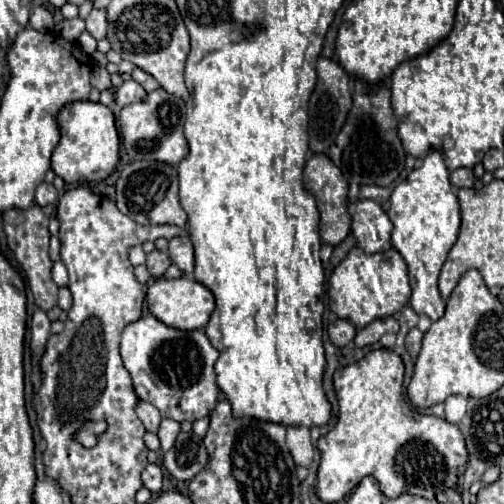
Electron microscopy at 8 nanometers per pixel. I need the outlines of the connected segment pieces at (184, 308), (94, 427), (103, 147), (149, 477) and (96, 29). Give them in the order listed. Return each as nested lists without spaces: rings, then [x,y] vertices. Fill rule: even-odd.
[[[184,276],[182,278],[176,278],[176,280],[158,278],[158,280],[150,282],[150,286],[148,286],[146,304],[148,304],[148,310],[160,322],[164,322],[170,328],[178,328],[178,330],[200,330],[210,320],[210,314],[214,310],[214,296],[200,282],[188,280]]]
[[[104,420],[98,422],[84,422],[80,432],[76,432],[76,440],[80,440],[80,444],[84,444],[84,448],[92,448],[98,444],[98,436],[104,434]]]
[[[84,100],[84,102],[66,104],[58,112],[56,120],[60,128],[60,142],[52,152],[54,174],[60,176],[68,184],[88,184],[88,182],[106,180],[114,172],[120,160],[118,156],[120,138],[118,138],[112,112],[102,104]]]
[[[148,464],[142,472],[142,482],[150,492],[160,492],[162,488],[162,470],[158,464]]]
[[[94,8],[90,12],[90,16],[86,18],[86,32],[92,34],[96,40],[102,40],[102,38],[106,38],[106,26],[108,26],[106,12]]]

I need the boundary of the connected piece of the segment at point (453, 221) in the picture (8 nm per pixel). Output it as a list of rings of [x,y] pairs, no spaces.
[[[432,150],[422,160],[422,166],[412,170],[408,178],[394,188],[388,216],[394,224],[392,246],[408,264],[408,276],[412,284],[410,304],[418,314],[426,314],[432,320],[438,320],[444,314],[444,302],[436,286],[438,274],[460,230],[460,206],[440,150]]]

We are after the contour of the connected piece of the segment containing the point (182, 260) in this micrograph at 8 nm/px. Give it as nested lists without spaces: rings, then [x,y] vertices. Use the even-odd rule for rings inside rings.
[[[176,236],[170,240],[170,248],[168,248],[170,260],[182,270],[184,276],[192,276],[194,272],[194,248],[188,236]]]

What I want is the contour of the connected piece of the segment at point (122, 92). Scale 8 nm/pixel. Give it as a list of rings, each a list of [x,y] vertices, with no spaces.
[[[128,80],[128,82],[124,82],[124,84],[118,88],[118,92],[116,92],[116,104],[124,108],[124,106],[136,102],[136,100],[142,100],[144,96],[146,96],[144,88],[142,88],[140,84],[136,84],[134,80]]]

